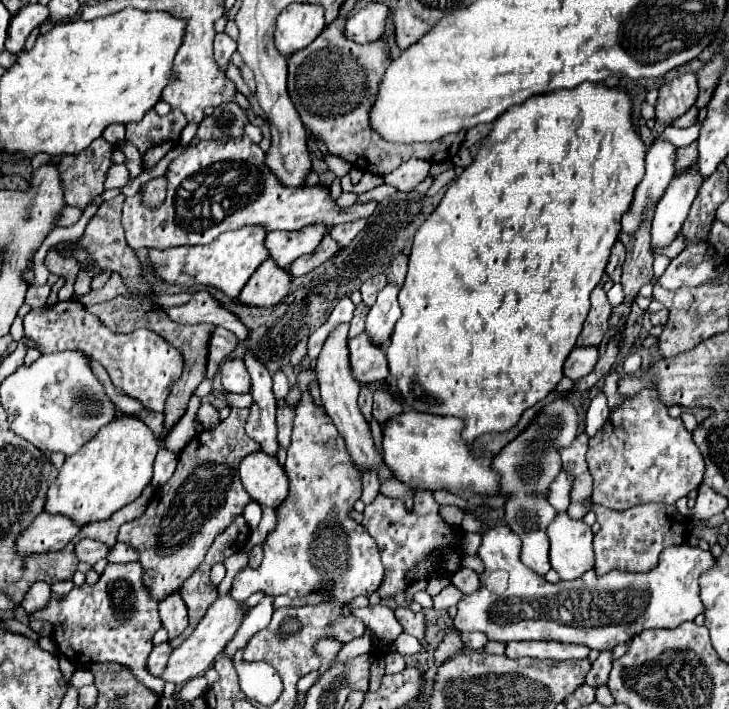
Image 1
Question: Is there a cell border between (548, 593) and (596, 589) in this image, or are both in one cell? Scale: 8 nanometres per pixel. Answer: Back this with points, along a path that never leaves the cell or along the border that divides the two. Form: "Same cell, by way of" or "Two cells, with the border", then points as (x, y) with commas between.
Same cell, by way of (572, 586)

